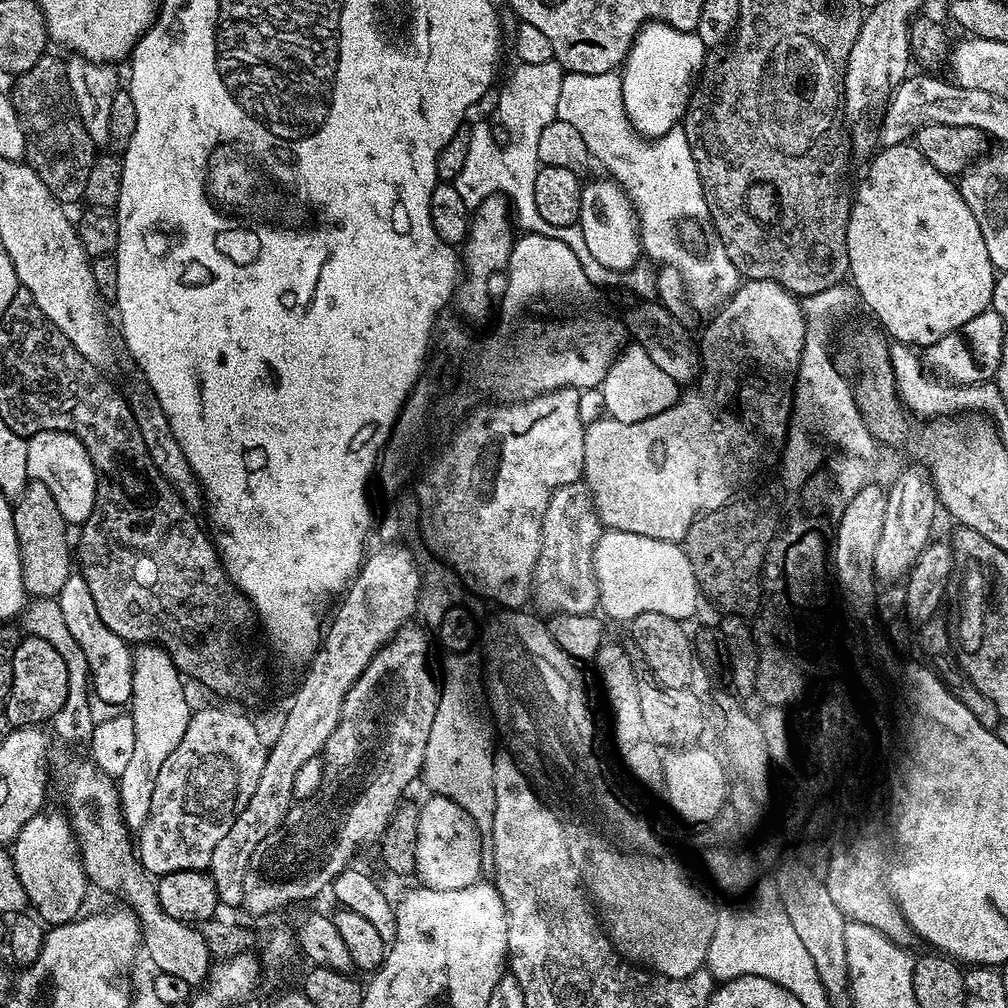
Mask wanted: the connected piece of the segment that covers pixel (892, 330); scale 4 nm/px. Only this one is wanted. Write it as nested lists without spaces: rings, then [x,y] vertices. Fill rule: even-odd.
[[[897,142],[889,148],[881,147],[871,157],[872,165],[868,168],[868,173],[864,176],[864,181],[857,187],[854,192],[852,202],[852,213],[848,223],[848,246],[849,246],[849,266],[850,280],[854,285],[859,299],[874,312],[878,319],[879,325],[893,341],[907,344],[909,346],[927,346],[938,342],[938,338],[946,338],[946,334],[956,331],[970,318],[978,318],[978,314],[989,311],[992,306],[992,295],[994,294],[994,282],[998,275],[995,268],[992,267],[990,254],[986,248],[986,238],[982,236],[980,229],[980,218],[976,213],[970,210],[962,198],[959,187],[954,183],[953,177],[943,176],[930,164],[927,158],[916,148],[912,142]]]

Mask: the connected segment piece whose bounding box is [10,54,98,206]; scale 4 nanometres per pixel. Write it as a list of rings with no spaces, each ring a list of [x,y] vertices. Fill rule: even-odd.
[[[45,54],[30,66],[30,70],[19,73],[15,77],[16,89],[11,89],[12,105],[20,119],[20,125],[26,138],[24,160],[33,168],[46,184],[47,190],[64,206],[71,206],[75,200],[84,200],[86,178],[90,175],[90,166],[94,166],[98,155],[98,146],[86,134],[86,126],[82,126],[82,118],[78,114],[78,106],[74,102],[74,94],[70,90],[70,82],[66,78],[66,66],[61,57]]]

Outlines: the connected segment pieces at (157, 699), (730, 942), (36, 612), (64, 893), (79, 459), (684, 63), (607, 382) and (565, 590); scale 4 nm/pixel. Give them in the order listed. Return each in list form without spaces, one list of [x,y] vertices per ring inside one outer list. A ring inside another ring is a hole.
[[[150,644],[139,645],[132,652],[133,694],[130,713],[134,722],[134,754],[126,770],[118,778],[120,790],[120,818],[128,830],[144,827],[154,796],[154,782],[162,762],[170,758],[174,746],[186,734],[194,708],[188,705],[184,693],[185,681],[180,671],[170,662],[164,649]],[[184,683],[184,684],[183,684]]]
[[[757,883],[754,888],[756,901],[749,908],[728,908],[717,911],[714,938],[710,938],[710,950],[706,950],[706,971],[712,975],[713,981],[727,982],[738,980],[743,976],[757,976],[769,980],[789,992],[791,996],[800,997],[800,943],[798,933],[793,924],[788,924],[786,910],[780,901],[780,893],[775,883]]]
[[[56,598],[29,599],[22,613],[23,620],[23,631],[29,636],[42,638],[42,642],[50,642],[50,646],[54,646],[54,650],[58,650],[58,654],[62,656],[62,662],[66,664],[66,702],[62,702],[62,710],[58,710],[58,714],[51,720],[51,731],[54,736],[54,731],[56,731],[57,738],[65,740],[68,744],[87,745],[96,726],[95,720],[90,716],[89,709],[89,670],[86,655],[65,625],[58,600]]]
[[[41,811],[34,818],[26,822],[19,831],[18,838],[13,841],[10,850],[12,862],[15,866],[16,874],[25,890],[27,901],[34,908],[37,917],[45,924],[56,927],[62,924],[68,924],[69,921],[77,919],[83,911],[82,906],[86,894],[90,891],[88,876],[85,874],[84,864],[80,860],[80,851],[77,846],[76,836],[73,834],[71,824],[67,815],[61,811],[48,812]]]
[[[36,432],[27,437],[26,470],[29,480],[40,480],[54,494],[62,518],[73,526],[79,526],[90,518],[96,501],[98,473],[90,462],[90,454],[72,432]]]
[[[649,22],[640,29],[622,65],[620,81],[624,108],[645,137],[665,136],[683,121],[705,55],[706,46],[695,32],[683,32],[663,22]]]
[[[635,342],[629,343],[617,356],[598,389],[599,395],[604,395],[604,408],[608,411],[605,413],[618,422],[638,422],[654,416],[679,400],[681,391],[681,385],[676,384],[670,374],[664,373],[641,344]]]
[[[583,479],[554,490],[550,506],[546,506],[546,518],[542,518],[542,544],[532,579],[532,600],[541,608],[541,613],[561,612],[590,616],[597,611],[600,598],[599,583],[595,580],[594,550],[601,533],[602,525],[596,513],[596,499]]]

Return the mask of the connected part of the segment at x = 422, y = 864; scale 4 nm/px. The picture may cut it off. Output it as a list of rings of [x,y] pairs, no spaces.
[[[435,794],[419,805],[418,840],[414,850],[415,879],[430,890],[450,892],[462,890],[481,879],[480,871],[486,868],[486,844],[474,826],[468,812],[445,796]]]

